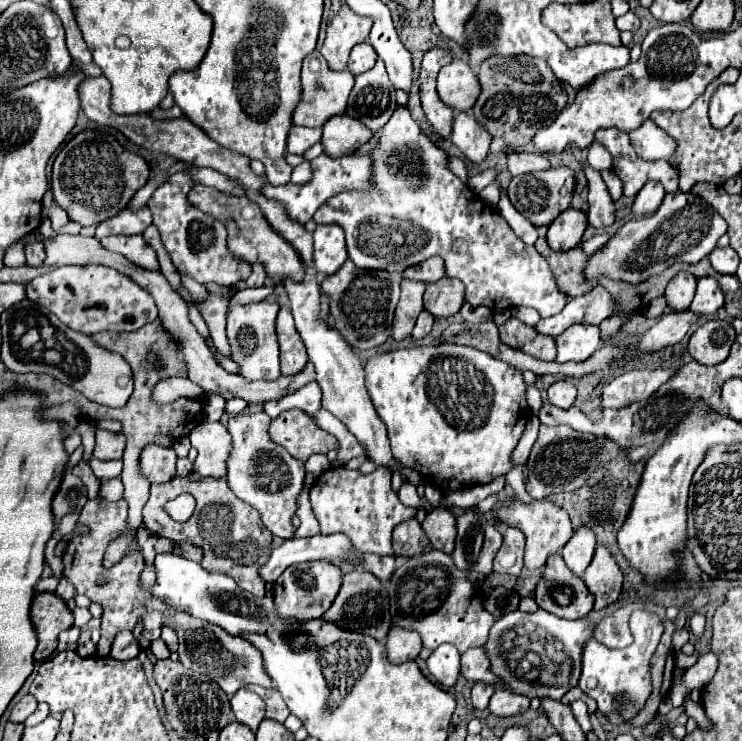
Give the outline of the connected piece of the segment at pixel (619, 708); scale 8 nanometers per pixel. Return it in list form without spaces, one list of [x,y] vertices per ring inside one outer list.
[[[644,610],[632,612],[634,642],[622,650],[610,650],[598,640],[590,638],[582,648],[582,676],[578,686],[598,702],[598,710],[608,716],[612,724],[624,724],[636,714],[650,694],[648,664],[664,631],[664,621]]]

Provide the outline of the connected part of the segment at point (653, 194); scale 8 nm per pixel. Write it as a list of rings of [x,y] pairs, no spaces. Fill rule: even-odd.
[[[648,182],[648,186],[644,186],[644,190],[640,190],[636,194],[636,200],[632,204],[632,214],[634,216],[648,216],[656,212],[656,206],[660,206],[662,198],[664,198],[664,188],[658,182]]]

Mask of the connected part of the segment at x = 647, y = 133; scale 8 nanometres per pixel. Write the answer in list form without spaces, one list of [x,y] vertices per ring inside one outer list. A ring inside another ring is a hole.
[[[646,120],[640,130],[630,134],[630,142],[636,154],[644,160],[666,160],[676,166],[676,140],[664,130],[654,126],[652,120]]]

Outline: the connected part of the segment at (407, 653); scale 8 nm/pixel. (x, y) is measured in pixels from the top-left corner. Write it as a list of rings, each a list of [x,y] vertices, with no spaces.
[[[400,626],[390,628],[386,650],[388,650],[388,660],[392,664],[402,664],[402,662],[414,660],[418,656],[420,648],[422,648],[422,640],[420,640],[418,632],[404,630]]]

